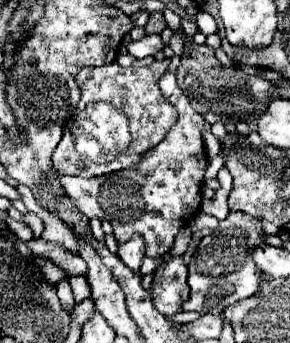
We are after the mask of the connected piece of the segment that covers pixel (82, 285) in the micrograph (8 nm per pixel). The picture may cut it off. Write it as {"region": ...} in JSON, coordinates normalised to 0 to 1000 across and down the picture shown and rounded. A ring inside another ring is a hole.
{"region":[[[238,805],[238,822],[245,822],[252,854],[259,854],[259,863],[269,863],[269,883],[314,869],[314,840],[293,805]]]}

